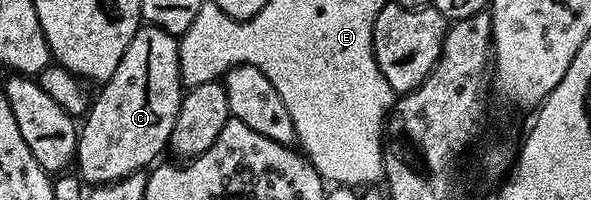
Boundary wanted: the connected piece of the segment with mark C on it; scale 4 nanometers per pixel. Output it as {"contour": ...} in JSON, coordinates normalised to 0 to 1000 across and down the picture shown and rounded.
{"contour":[[[235,130],[217,245],[210,245],[210,285],[203,285],[203,325],[196,325],[196,365],[190,365],[181,415],[171,420],[168,455],[173,460],[157,480],[152,545],[135,615],[129,780],[130,870],[147,920],[196,915],[223,865],[252,840],[269,790],[266,775],[283,750],[291,625],[298,625],[298,565],[311,470],[301,225],[303,200],[277,145]]]}

